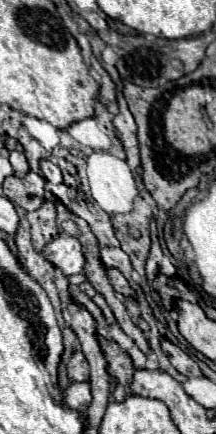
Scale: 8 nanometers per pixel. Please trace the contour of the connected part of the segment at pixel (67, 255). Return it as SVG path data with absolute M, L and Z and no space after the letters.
M60 234L56 240L44 246L42 250L44 258L50 260L58 270L62 270L66 276L82 274L84 270L84 254L82 244L74 236Z

